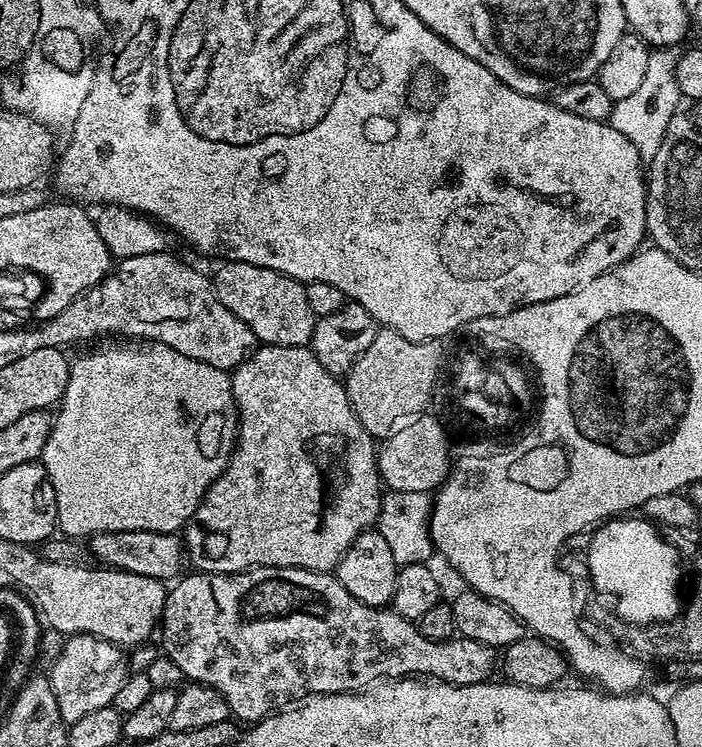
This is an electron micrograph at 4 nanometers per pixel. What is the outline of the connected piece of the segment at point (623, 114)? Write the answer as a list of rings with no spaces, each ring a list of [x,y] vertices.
[[[672,48],[649,51],[646,78],[642,78],[642,86],[638,86],[634,94],[617,100],[612,105],[612,128],[634,142],[634,150],[638,150],[641,161],[644,162],[652,160],[654,154],[658,154],[658,146],[662,146],[662,137],[666,135],[666,126],[670,126],[670,118],[676,116],[682,104],[680,87],[676,81],[678,56],[674,53]]]

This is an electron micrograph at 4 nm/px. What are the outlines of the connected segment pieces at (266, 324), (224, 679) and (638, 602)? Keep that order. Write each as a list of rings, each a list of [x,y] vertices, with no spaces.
[[[240,260],[224,262],[214,275],[216,297],[250,330],[254,330],[260,344],[274,346],[304,346],[311,341],[317,317],[306,302],[306,290],[299,280],[278,274],[269,268],[243,264]]]
[[[250,568],[247,572],[197,572],[192,570],[189,573],[189,576],[187,574],[181,575],[167,589],[162,617],[164,648],[168,651],[173,666],[185,676],[183,679],[218,690],[218,694],[222,694],[222,698],[226,702],[229,713],[237,721],[255,722],[264,719],[265,716],[271,716],[274,712],[287,709],[293,702],[299,702],[309,696],[338,694],[339,692],[362,692],[369,686],[387,679],[431,678],[445,680],[447,684],[483,684],[491,677],[488,675],[495,668],[497,671],[498,668],[497,649],[486,646],[482,642],[474,642],[465,636],[450,640],[426,638],[420,633],[419,627],[413,621],[402,618],[402,614],[392,611],[391,607],[371,608],[358,602],[358,598],[354,598],[354,594],[350,594],[350,590],[346,590],[346,586],[342,586],[342,582],[338,582],[332,572],[315,572],[301,568]]]
[[[618,516],[603,521],[593,529],[585,549],[588,572],[593,589],[606,590],[618,594],[620,612],[632,620],[647,620],[649,624],[674,614],[676,610],[676,563],[681,561],[680,553],[664,539],[659,529],[651,521],[637,516]]]

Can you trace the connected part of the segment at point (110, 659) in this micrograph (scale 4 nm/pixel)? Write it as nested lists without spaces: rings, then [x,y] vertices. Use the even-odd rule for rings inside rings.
[[[72,634],[67,637],[64,649],[56,660],[56,665],[50,671],[54,698],[58,698],[58,714],[62,714],[67,725],[78,722],[94,710],[109,707],[118,694],[124,681],[128,679],[128,656],[125,649],[108,640],[99,640],[97,636],[82,636]]]

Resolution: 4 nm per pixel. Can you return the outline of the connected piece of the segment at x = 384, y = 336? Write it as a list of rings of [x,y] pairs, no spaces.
[[[381,327],[366,354],[362,354],[346,373],[343,385],[358,422],[362,422],[374,438],[387,438],[417,416],[425,415],[427,408],[424,407],[433,403],[441,367],[442,348],[437,341],[414,341]]]

